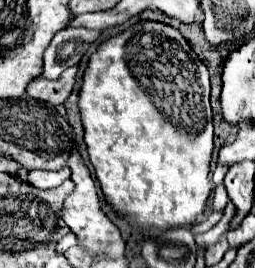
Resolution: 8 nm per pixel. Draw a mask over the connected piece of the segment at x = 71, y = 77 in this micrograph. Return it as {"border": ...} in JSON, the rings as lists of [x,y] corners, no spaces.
{"border":[[[72,65],[68,67],[60,79],[56,81],[46,81],[46,79],[36,79],[28,85],[26,93],[34,99],[40,99],[40,101],[46,101],[46,103],[52,103],[52,105],[60,105],[68,99],[68,95],[72,93],[74,89],[74,83],[76,83],[76,71],[78,71],[78,65]]]}

